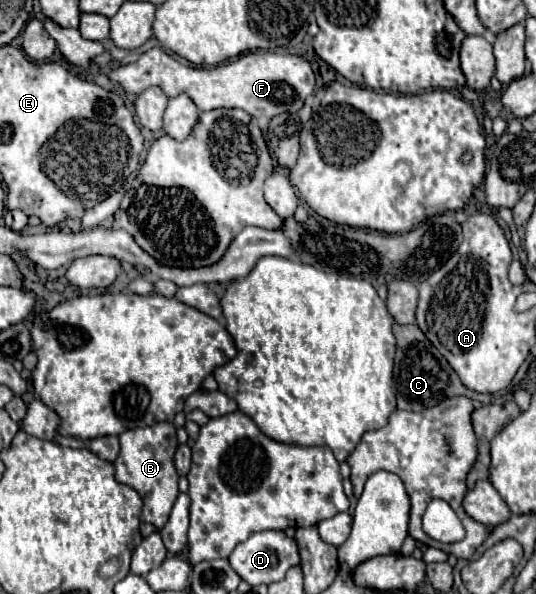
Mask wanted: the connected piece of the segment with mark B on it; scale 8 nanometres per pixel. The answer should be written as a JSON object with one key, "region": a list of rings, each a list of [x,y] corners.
{"region":[[[155,423],[149,427],[129,429],[119,435],[121,451],[115,459],[115,477],[119,483],[133,487],[143,499],[141,521],[155,525],[159,531],[169,521],[169,511],[173,509],[173,499],[179,495],[179,473],[175,469],[173,457],[179,447],[177,429],[173,423]]]}

